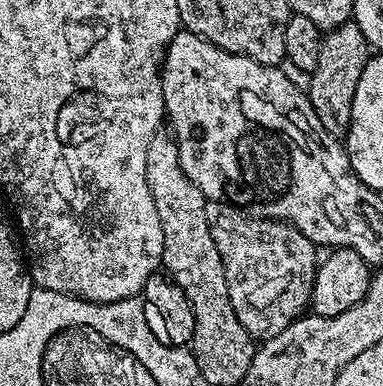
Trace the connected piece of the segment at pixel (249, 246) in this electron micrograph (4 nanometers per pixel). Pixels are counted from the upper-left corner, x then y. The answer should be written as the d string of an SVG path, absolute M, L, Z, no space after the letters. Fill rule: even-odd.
M225 201L207 202L206 212L210 232L216 241L216 249L220 249L220 257L224 261L228 297L232 297L232 309L236 309L240 325L248 329L248 333L255 341L276 337L310 307L314 274L317 273L320 262L316 244L308 241L308 237L304 237L304 233L300 233L300 229L296 229L291 223L281 223L278 219L255 219L254 216L230 206Z

